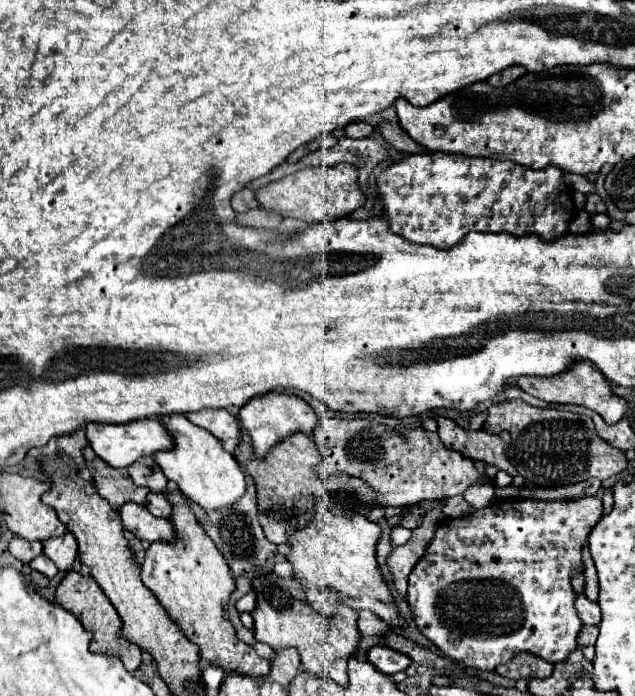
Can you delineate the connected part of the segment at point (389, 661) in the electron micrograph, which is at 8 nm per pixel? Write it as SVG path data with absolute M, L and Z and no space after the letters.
M377 644L377 646L369 648L367 660L369 660L377 670L381 670L381 672L387 674L387 676L393 676L393 674L397 674L397 672L403 672L403 670L407 670L407 666L411 664L411 660L409 660L405 654L393 650L393 648L385 646L385 644Z

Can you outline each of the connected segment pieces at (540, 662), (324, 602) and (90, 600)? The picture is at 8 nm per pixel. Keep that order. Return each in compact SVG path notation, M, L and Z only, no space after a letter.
M521 652L521 654L517 654L513 658L513 662L497 666L495 672L499 676L503 676L503 678L509 678L509 680L519 680L519 678L525 678L525 680L531 680L531 678L549 678L553 674L553 664L545 662L543 658L537 658L533 654Z
M317 500L313 522L305 528L289 532L287 560L293 566L295 578L305 590L307 602L325 616L333 616L339 602L353 610L371 610L389 626L403 626L403 618L397 614L397 606L389 594L387 582L375 560L375 546L381 528L369 522L365 516L355 514L351 518L333 516L329 508Z
M73 570L67 572L67 576L57 586L55 602L59 606L63 606L65 610L73 612L83 622L83 626L93 632L93 642L91 642L93 650L109 654L109 656L115 656L115 658L121 658L121 662L127 666L129 672L135 672L139 668L139 664L141 664L141 650L135 644L119 638L119 632L121 632L119 614L113 608L113 604L109 602L109 598L105 596L105 592L99 590L99 584L91 576L83 576L83 574L73 572Z

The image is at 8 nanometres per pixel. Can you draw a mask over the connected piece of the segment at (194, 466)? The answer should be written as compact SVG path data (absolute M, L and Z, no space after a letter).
M185 414L161 416L159 420L171 434L173 448L157 452L157 454L153 454L153 458L161 466L163 474L169 480L173 480L189 500L197 502L199 506L203 506L203 510L209 512L209 510L219 510L219 508L231 506L233 502L237 502L243 496L245 474L243 474L241 466L237 464L237 460L227 450L223 450L221 442L217 438L213 438L211 432L207 432L199 426L193 426Z

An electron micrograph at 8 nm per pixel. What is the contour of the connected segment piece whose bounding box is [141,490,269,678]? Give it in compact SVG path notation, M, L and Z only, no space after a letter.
M179 490L163 492L173 504L171 522L175 526L173 542L153 542L147 548L145 562L141 566L143 584L157 596L165 612L179 624L183 634L191 638L201 650L201 666L219 664L225 672L241 672L249 676L265 676L269 672L269 660L255 654L251 646L241 642L227 618L227 602L235 590L231 570L197 522L193 510Z

